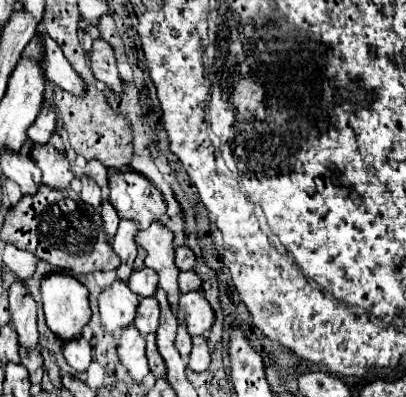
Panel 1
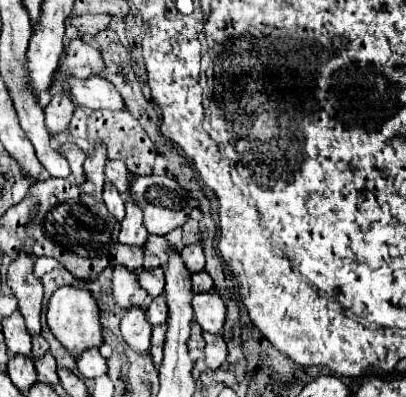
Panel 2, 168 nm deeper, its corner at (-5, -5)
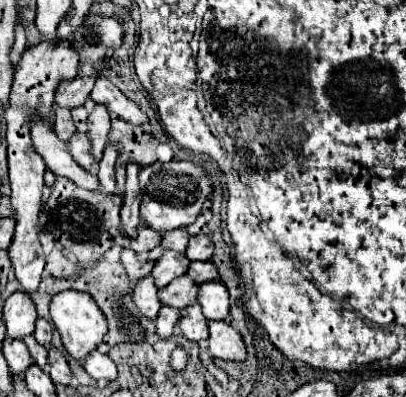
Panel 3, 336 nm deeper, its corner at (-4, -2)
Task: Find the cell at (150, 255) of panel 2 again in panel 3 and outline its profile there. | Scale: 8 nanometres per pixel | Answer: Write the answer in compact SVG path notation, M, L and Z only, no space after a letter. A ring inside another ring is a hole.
M176 229L176 231L166 231L164 235L162 235L162 241L160 241L160 245L156 247L156 249L152 249L150 253L148 253L148 257L152 259L152 261L156 261L166 249L172 249L172 251L178 251L178 253L184 253L186 251L186 245L188 245L188 231L186 229Z

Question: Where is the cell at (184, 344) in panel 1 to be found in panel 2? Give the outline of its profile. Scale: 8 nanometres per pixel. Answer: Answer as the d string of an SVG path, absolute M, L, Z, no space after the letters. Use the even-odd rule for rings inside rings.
M197 320L191 322L191 340L189 340L189 350L193 352L201 352L205 348L205 340L203 340L203 330L197 324Z

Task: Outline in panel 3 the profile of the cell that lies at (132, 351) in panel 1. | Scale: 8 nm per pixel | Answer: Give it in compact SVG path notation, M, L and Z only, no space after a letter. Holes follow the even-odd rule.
M152 277L140 279L140 281L136 283L136 287L134 287L134 293L132 293L134 305L136 305L136 309L140 311L140 315L144 315L146 319L152 319L152 321L156 319L158 309L162 307L156 293L158 293L158 289L156 289Z

